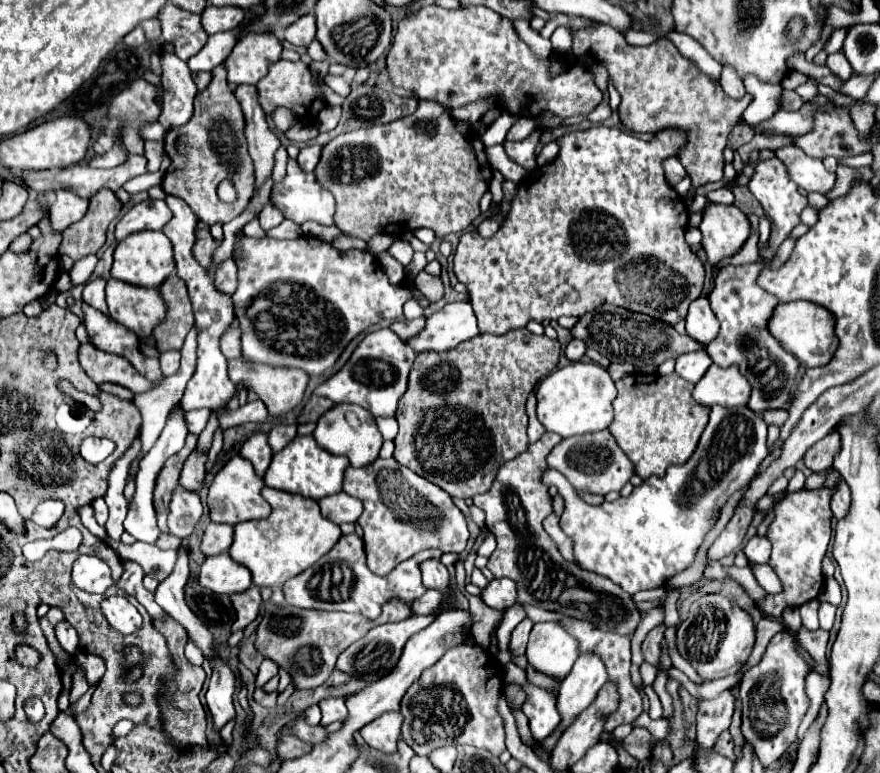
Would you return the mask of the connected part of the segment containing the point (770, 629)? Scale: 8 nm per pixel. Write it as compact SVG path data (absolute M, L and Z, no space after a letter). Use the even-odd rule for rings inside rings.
M761 619L759 625L757 625L757 639L755 639L755 647L753 647L753 651L751 651L751 657L747 659L747 665L741 667L739 671L745 673L749 670L749 667L753 667L753 665L761 659L761 655L765 653L765 647L767 647L769 639L771 639L773 635L777 635L779 631L783 631L783 629L785 629L785 625L783 625L781 621Z

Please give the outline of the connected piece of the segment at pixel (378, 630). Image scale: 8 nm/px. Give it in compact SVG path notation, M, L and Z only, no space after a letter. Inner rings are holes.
M427 615L427 617L409 617L405 621L399 621L399 623L387 623L387 625L379 625L375 629L371 629L363 639L355 641L353 645L349 645L337 659L337 665L335 669L347 673L347 675L353 675L357 679L363 679L367 683L373 683L373 681L379 681L381 677L385 677L399 661L399 655L401 655L401 649L405 645L405 641L419 633L421 629L425 629L431 621L433 621L435 615Z

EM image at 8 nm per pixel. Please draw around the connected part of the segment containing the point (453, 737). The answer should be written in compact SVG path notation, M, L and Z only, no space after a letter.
M457 645L449 649L433 667L427 667L421 677L407 689L401 701L401 715L403 715L403 739L417 755L429 755L433 749L445 745L473 745L479 749L487 749L493 755L501 755L505 751L505 731L503 719L497 713L497 699L499 689L503 683L503 665L489 655L487 649L479 645Z

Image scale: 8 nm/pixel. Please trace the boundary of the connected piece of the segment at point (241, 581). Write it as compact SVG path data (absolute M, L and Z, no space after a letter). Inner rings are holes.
M229 553L207 557L201 565L199 583L213 593L241 593L251 585L251 573L247 567L235 563Z

